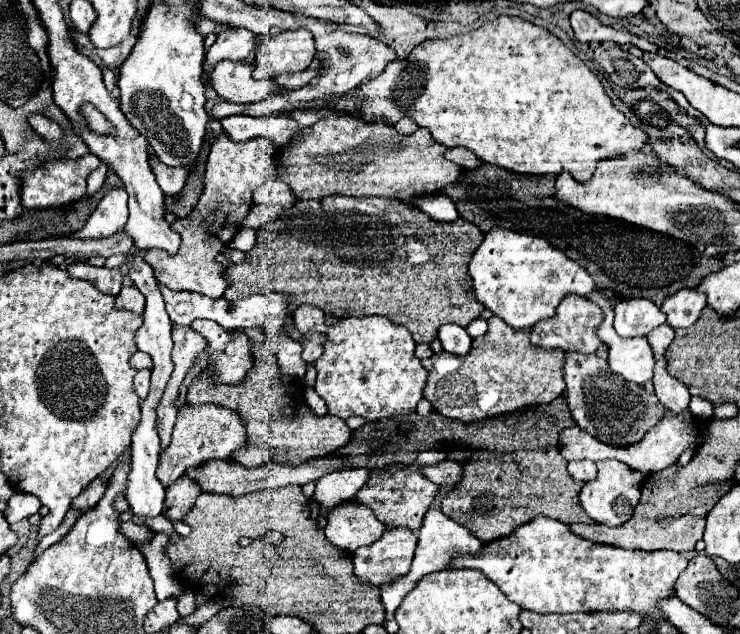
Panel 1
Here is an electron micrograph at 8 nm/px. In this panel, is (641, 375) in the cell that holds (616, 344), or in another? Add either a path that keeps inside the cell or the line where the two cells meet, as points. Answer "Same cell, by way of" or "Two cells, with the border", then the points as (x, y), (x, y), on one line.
Same cell, by way of (628, 360)

